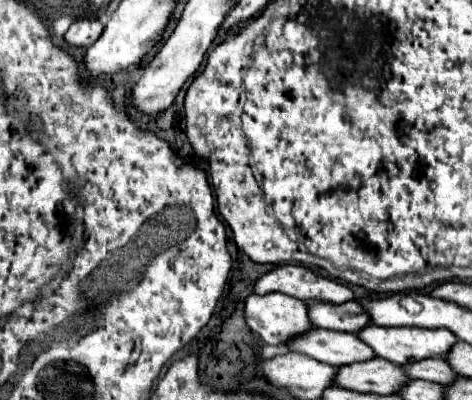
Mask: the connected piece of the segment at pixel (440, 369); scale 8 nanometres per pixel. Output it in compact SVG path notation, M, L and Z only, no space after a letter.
M434 356L434 358L424 358L418 362L408 362L404 366L400 366L408 378L422 378L422 380L432 380L432 382L440 382L446 384L448 380L456 378L456 372L452 372L448 368L448 364L444 364L444 358Z

